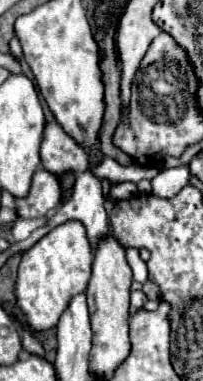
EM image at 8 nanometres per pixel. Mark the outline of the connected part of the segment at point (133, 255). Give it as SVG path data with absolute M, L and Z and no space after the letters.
M127 249L125 257L127 257L127 263L129 263L131 271L133 271L133 279L137 279L139 283L145 283L147 281L147 265L139 257L139 251L137 249Z

